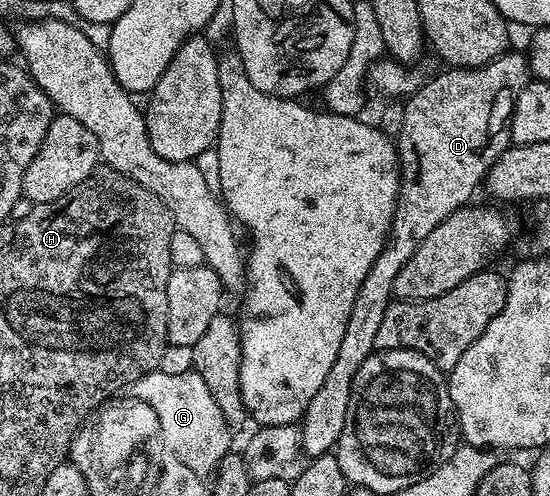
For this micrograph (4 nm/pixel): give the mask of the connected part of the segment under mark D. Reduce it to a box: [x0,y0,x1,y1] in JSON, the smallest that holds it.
[299,52,531,459]

